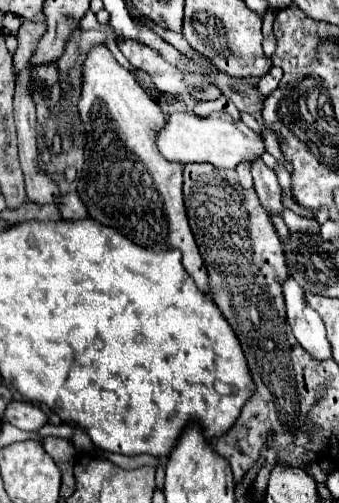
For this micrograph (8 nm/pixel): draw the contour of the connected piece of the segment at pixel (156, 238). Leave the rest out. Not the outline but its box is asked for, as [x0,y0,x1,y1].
[77,45,211,297]

